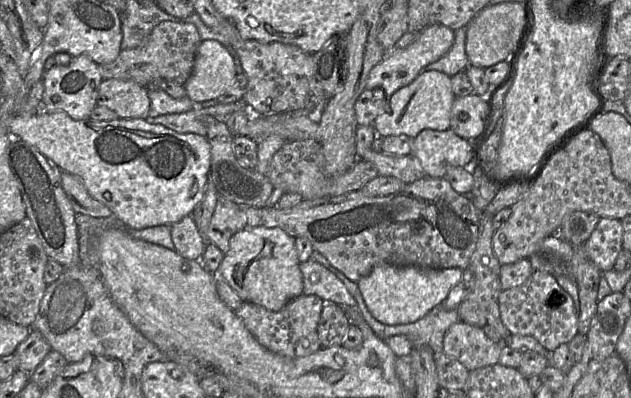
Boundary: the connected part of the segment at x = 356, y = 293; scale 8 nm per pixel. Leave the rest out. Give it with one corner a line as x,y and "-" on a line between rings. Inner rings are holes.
314,250
312,251
311,258
315,260
316,262
323,265
325,268
327,268
329,271
331,271
335,276
347,287
350,294
354,297
357,303
357,308
359,309
363,319
367,322
367,324
370,326
370,328
373,330
375,335
382,339
386,340
389,337
396,336
396,335
403,335
406,338
408,338
414,348
415,347
422,347
422,346
428,346
432,349
434,355
438,355
443,351
444,349
444,337
449,329
449,327
456,323
461,321
458,313
458,309
454,310
447,310
443,307
442,304
434,307
427,315
422,317
421,319
417,320
416,322
409,323
409,324
401,324
401,325
386,325
382,324
381,322
377,321
369,312
368,308
365,305
365,300
361,294
361,291
357,285
357,283
351,281
348,279
344,274
342,274
338,269
333,267
329,261
318,251

